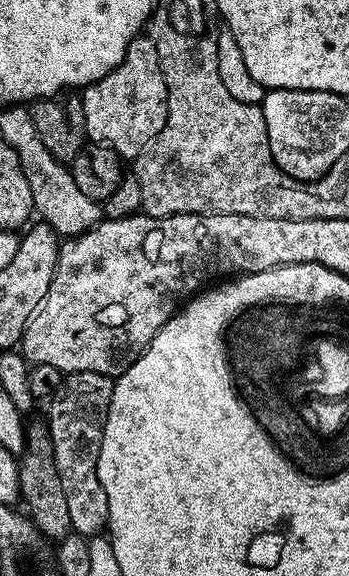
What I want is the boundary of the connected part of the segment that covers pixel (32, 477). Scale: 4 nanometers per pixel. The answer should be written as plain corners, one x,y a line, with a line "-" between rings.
49,422
30,423
26,429
26,446
22,448
18,465
19,496
26,503
25,510
41,536
59,541
71,532
71,517
64,487
56,470
56,457
52,449

